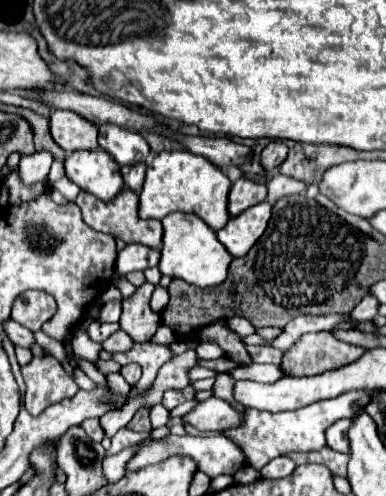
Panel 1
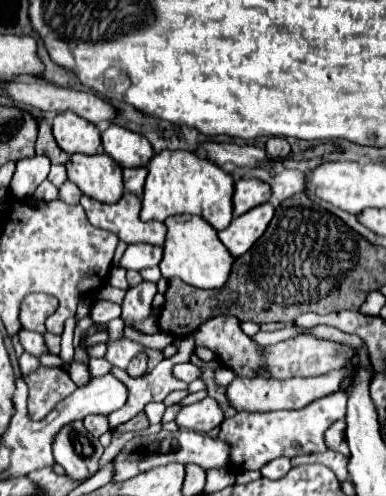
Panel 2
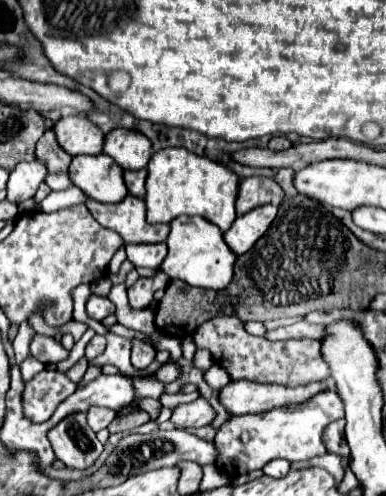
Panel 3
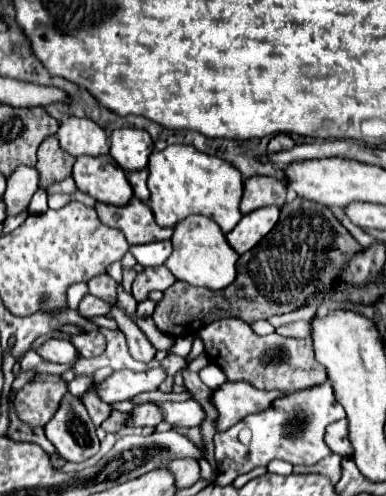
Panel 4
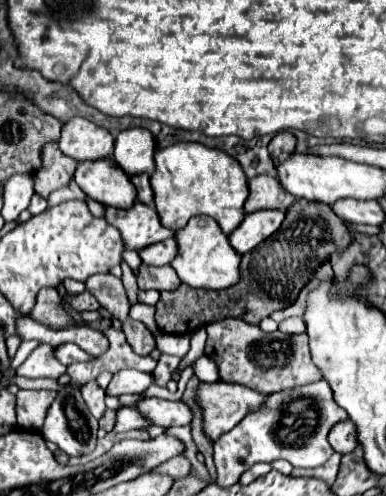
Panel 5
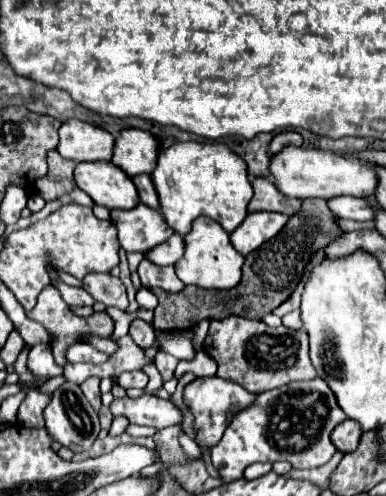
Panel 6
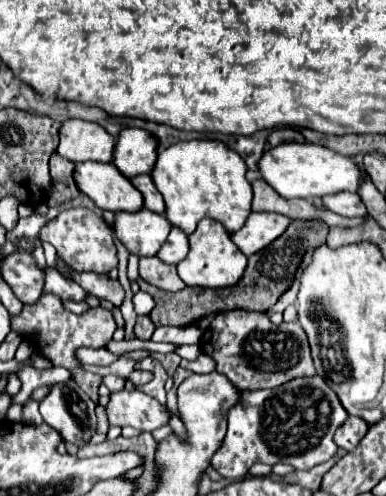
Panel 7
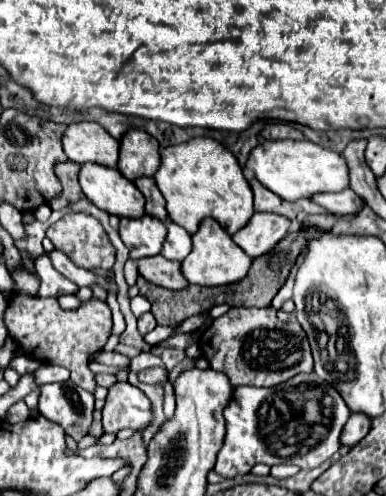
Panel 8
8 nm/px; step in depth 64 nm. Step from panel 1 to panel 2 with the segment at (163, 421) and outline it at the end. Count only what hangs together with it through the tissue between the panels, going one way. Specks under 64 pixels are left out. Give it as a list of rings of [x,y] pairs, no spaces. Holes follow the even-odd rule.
[[[150,402],[150,404],[144,406],[144,412],[150,418],[150,424],[160,424],[164,410],[166,410],[164,402]]]

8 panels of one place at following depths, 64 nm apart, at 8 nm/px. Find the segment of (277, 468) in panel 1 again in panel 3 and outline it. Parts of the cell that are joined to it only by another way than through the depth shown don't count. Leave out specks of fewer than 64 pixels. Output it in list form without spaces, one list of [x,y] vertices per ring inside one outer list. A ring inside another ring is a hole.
[[[272,460],[262,470],[264,470],[264,474],[268,474],[272,478],[282,478],[290,472],[290,462],[288,460]]]

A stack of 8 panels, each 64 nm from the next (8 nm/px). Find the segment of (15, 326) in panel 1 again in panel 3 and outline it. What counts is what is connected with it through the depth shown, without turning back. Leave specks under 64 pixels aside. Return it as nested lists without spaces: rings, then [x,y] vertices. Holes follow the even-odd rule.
[[[36,334],[36,338],[32,340],[30,344],[30,354],[48,364],[48,362],[62,362],[70,356],[70,350],[66,350],[58,340],[54,338],[48,338],[48,336],[42,336],[42,334]]]

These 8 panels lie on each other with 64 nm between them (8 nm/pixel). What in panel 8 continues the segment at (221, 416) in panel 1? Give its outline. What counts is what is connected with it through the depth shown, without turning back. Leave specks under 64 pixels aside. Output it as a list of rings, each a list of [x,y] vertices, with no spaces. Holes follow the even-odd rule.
[[[116,382],[108,388],[102,408],[102,430],[116,434],[122,428],[140,430],[150,422],[150,400],[130,382]]]

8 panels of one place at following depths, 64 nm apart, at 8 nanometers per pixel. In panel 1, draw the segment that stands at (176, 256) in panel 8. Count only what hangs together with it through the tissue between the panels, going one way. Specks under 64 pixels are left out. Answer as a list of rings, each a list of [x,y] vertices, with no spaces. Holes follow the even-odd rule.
[[[128,244],[116,260],[116,270],[120,274],[128,274],[134,270],[146,270],[156,266],[160,260],[160,250],[148,248],[144,244]]]

